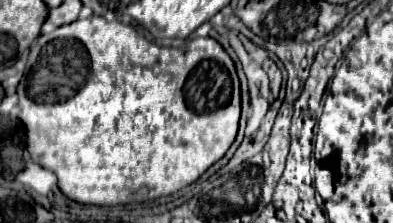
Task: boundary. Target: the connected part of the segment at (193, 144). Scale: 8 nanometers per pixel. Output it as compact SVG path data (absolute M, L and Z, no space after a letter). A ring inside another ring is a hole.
M94 16L92 20L76 20L68 26L60 26L50 34L40 34L36 40L38 46L38 58L34 66L28 72L26 88L18 92L18 106L22 120L26 128L26 150L30 152L30 158L40 164L46 170L52 170L58 178L58 188L68 198L82 202L82 204L96 204L96 206L114 206L114 204L128 204L128 202L144 202L154 200L160 196L174 194L182 190L184 186L198 180L216 160L220 160L230 144L236 138L238 132L238 120L240 120L240 82L236 76L234 62L226 54L226 50L212 38L194 38L186 42L186 48L162 48L146 40L144 36L138 36L132 26L120 24L120 22L106 22L100 16Z

